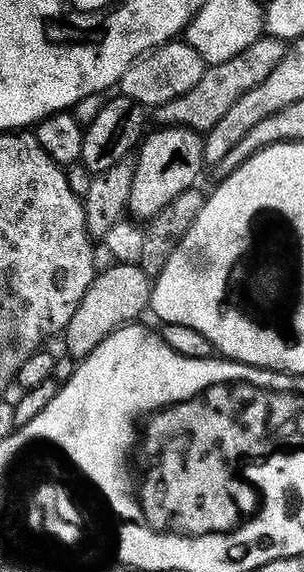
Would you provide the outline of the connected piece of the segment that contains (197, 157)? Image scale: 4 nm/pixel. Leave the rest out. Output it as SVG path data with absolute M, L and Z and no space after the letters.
M157 126L142 139L136 149L128 211L141 222L152 220L171 198L179 198L183 190L194 187L206 167L202 133L183 126Z

